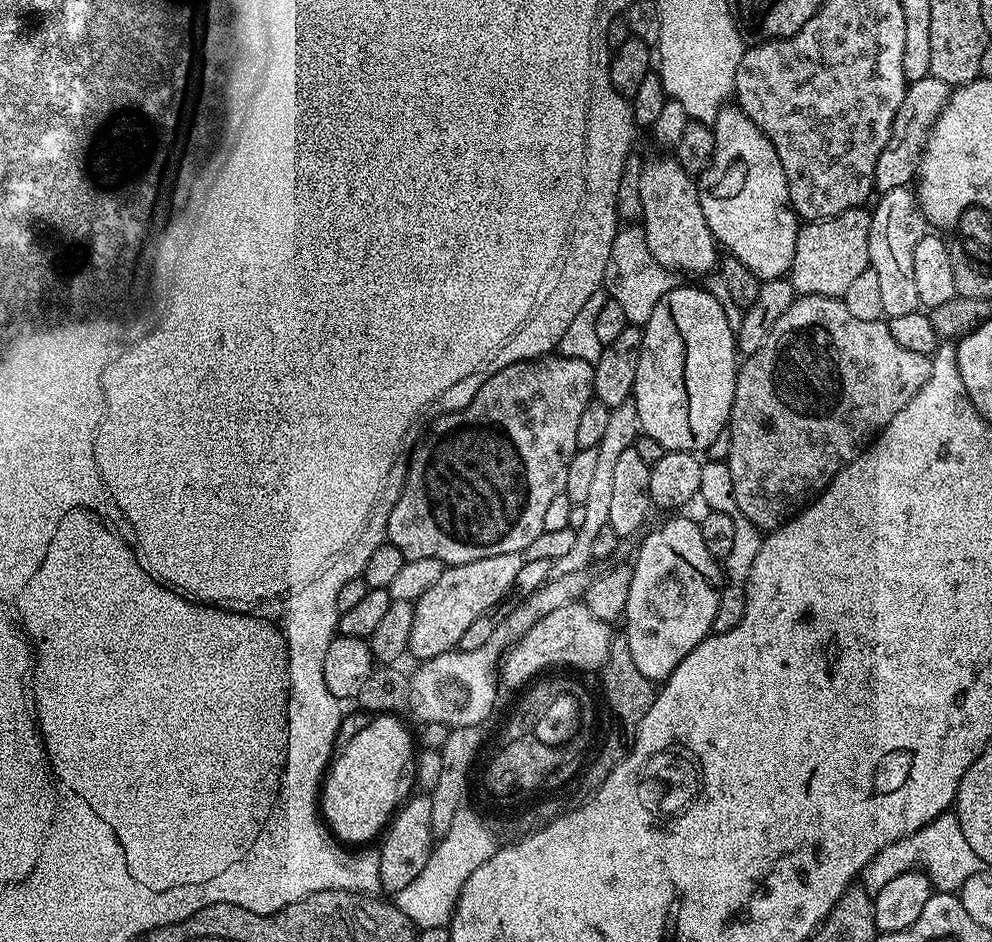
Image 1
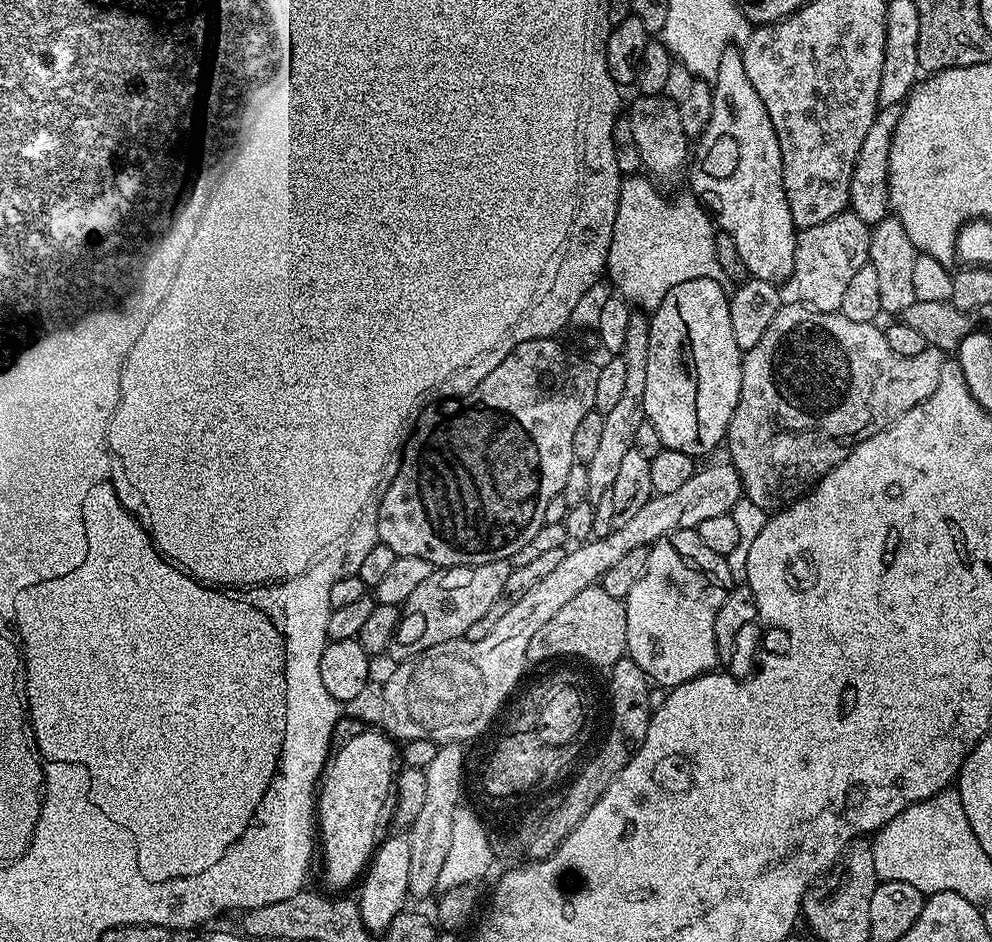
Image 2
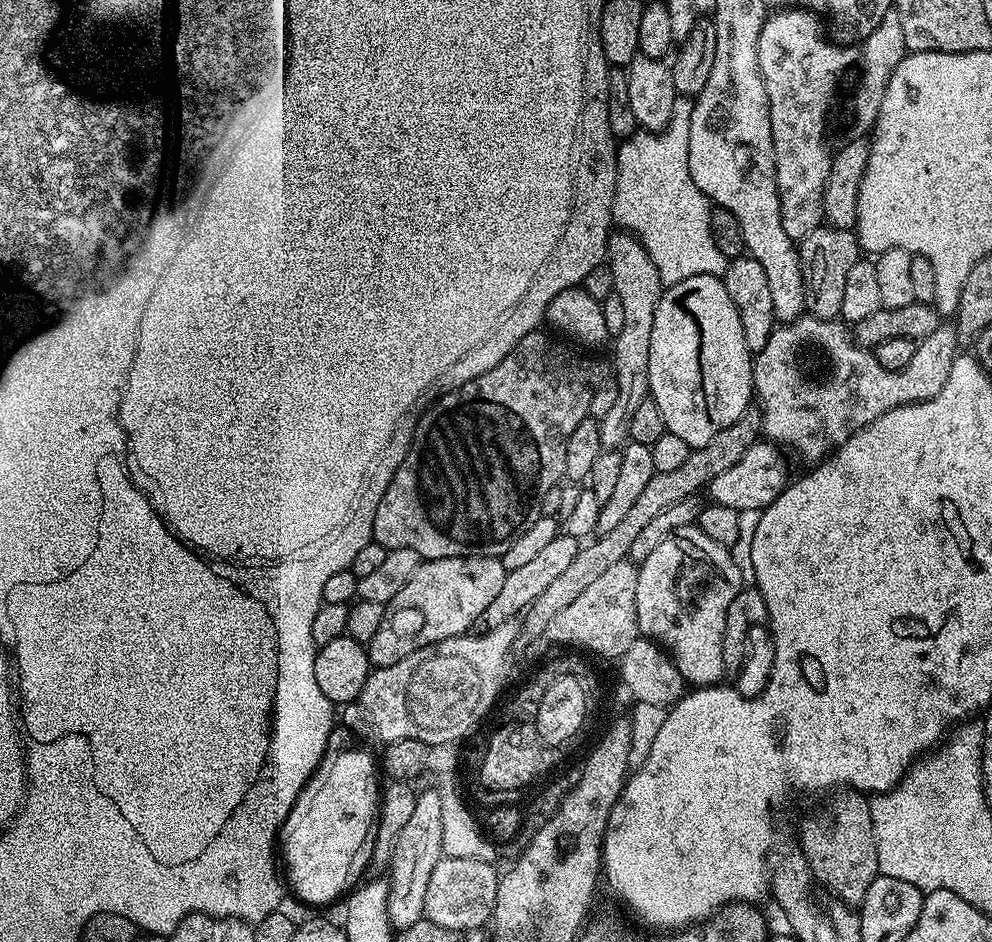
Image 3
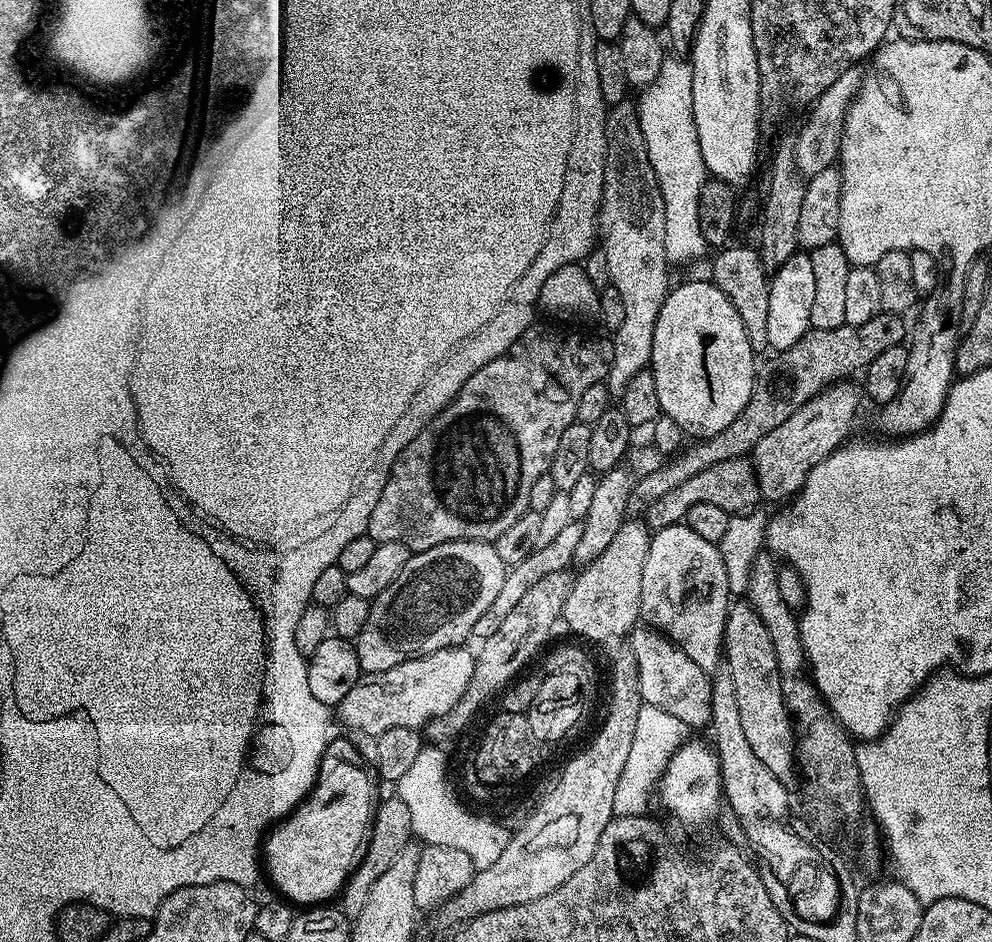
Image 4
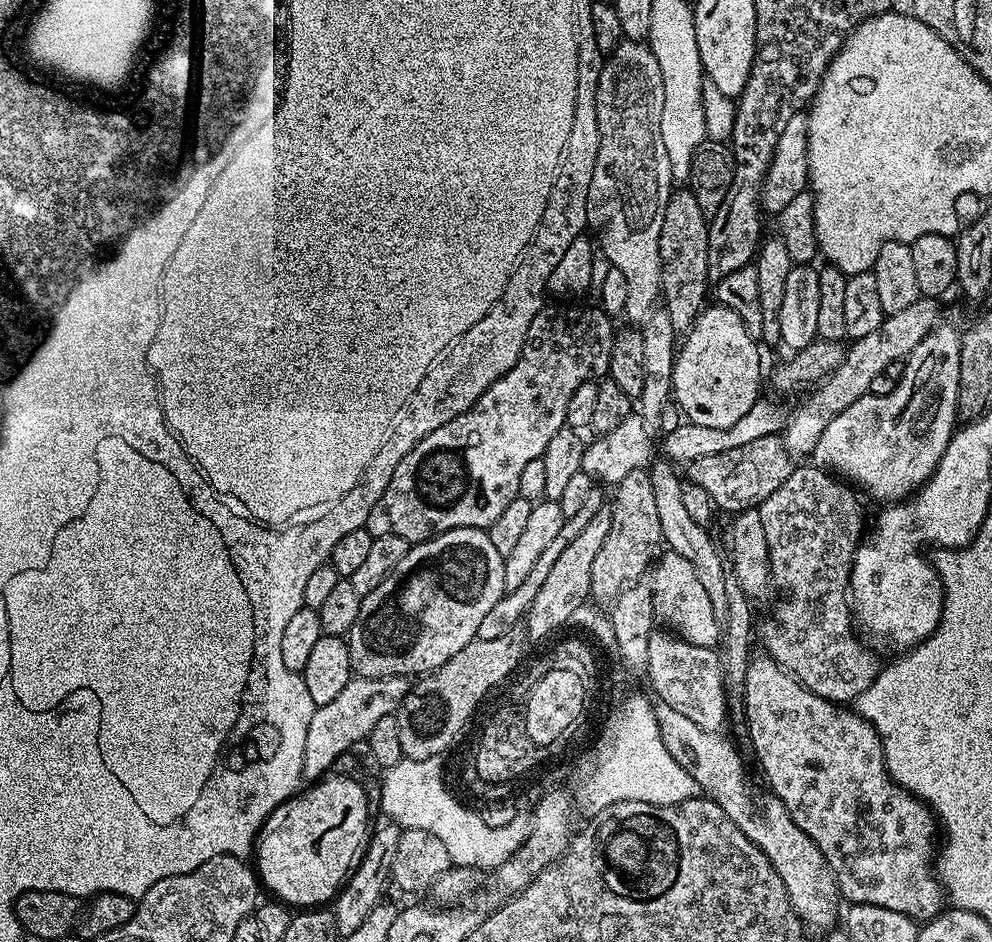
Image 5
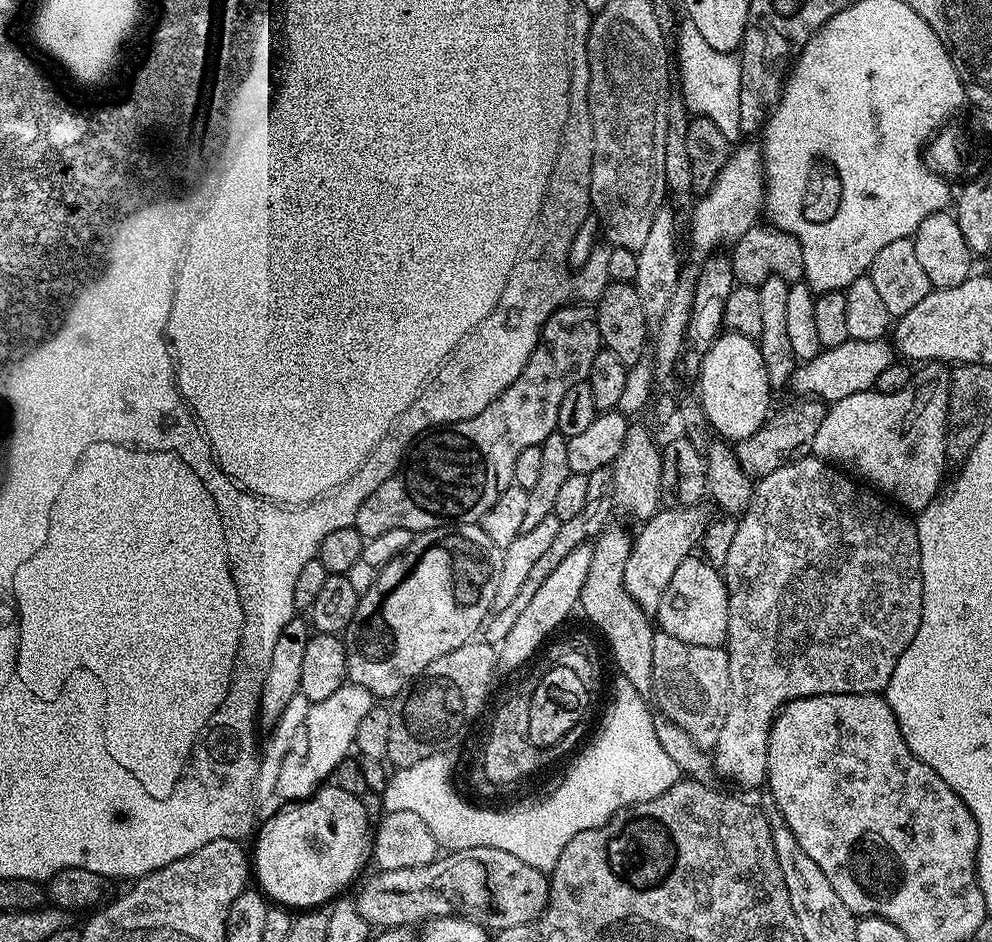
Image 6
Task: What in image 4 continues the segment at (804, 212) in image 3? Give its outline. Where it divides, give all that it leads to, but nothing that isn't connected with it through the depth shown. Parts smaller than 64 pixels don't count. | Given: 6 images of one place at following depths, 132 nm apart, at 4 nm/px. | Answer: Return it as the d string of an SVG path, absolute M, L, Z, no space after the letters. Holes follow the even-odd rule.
M791 143L780 144L772 156L772 177L768 180L768 193L764 196L764 225L760 228L758 251L764 267L775 270L791 256L797 255L798 220L802 215L802 198L806 180L795 162L795 150Z

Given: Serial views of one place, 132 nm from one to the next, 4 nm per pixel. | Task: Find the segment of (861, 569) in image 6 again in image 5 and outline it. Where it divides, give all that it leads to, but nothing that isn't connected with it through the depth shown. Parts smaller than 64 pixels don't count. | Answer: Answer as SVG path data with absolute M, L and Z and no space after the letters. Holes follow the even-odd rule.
M793 467L790 478L786 478L786 482L758 506L760 521L766 526L772 583L775 591L784 595L776 608L776 620L766 621L761 628L759 625L758 636L764 639L763 651L785 672L791 672L799 684L809 692L844 706L854 702L862 690L876 681L882 667L875 654L847 628L848 620L850 624L854 616L850 607L852 557L862 543L864 508L855 496L857 493L847 483L823 468L807 467Z

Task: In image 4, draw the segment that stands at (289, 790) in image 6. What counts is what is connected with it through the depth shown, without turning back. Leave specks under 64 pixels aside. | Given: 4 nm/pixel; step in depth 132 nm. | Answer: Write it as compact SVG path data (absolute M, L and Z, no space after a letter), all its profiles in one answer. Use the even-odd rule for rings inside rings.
M453 646L434 650L434 654L407 660L390 670L361 675L360 683L354 686L354 690L350 690L350 694L346 694L346 698L342 698L338 706L339 723L341 720L345 729L364 730L367 734L376 737L382 734L382 730L394 730L394 726L406 726L420 730L423 729L423 724L431 725L433 721L455 707L468 689L476 664L473 653L468 653L466 649L467 647L464 646Z

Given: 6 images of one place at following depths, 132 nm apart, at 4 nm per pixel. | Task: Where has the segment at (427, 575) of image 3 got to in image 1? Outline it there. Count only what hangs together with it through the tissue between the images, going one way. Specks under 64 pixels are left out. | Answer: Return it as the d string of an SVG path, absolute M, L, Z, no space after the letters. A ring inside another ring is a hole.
M515 552L514 554L494 554L494 558L478 558L478 562L466 562L445 567L442 578L438 578L438 582L434 582L434 586L430 586L430 590L426 590L426 594L422 594L414 602L416 606L414 627L410 629L408 652L416 655L417 661L423 662L430 658L438 658L438 654L446 654L459 649L462 634L466 634L466 630L472 623L478 622L478 618L489 615L493 611L491 608L508 591L511 593L515 589L518 570L522 570L524 561L523 555Z

